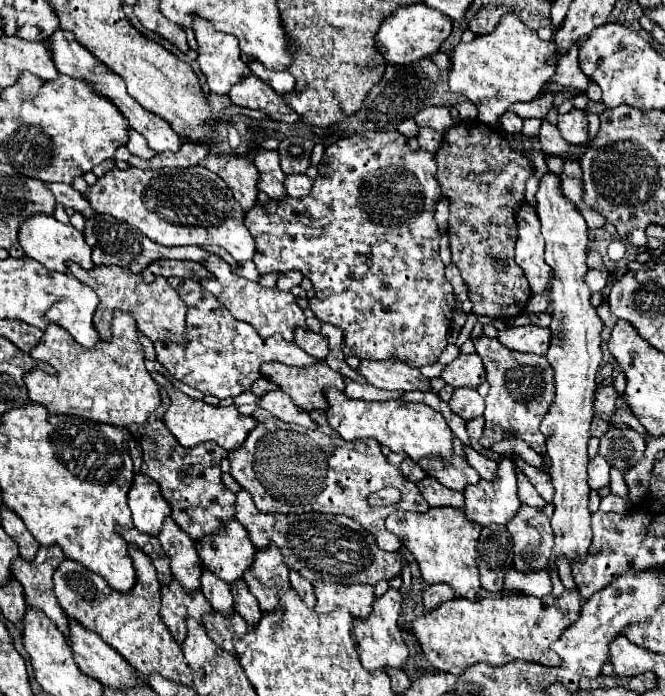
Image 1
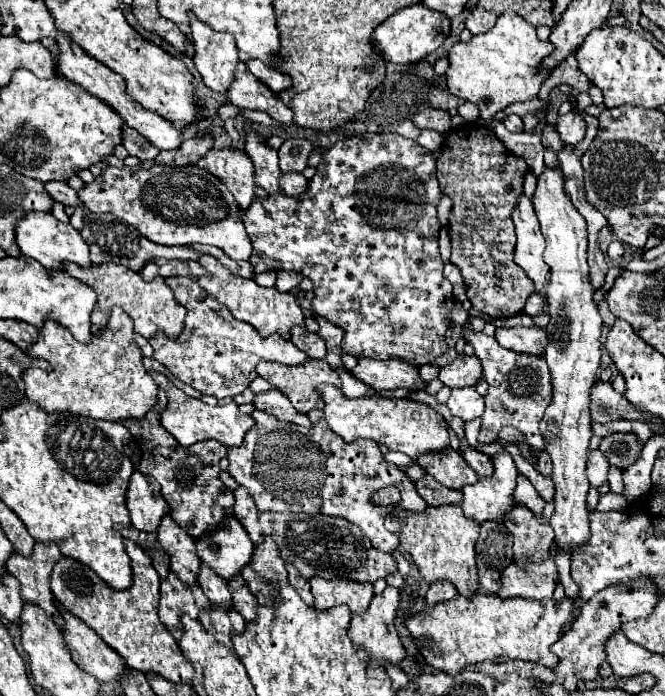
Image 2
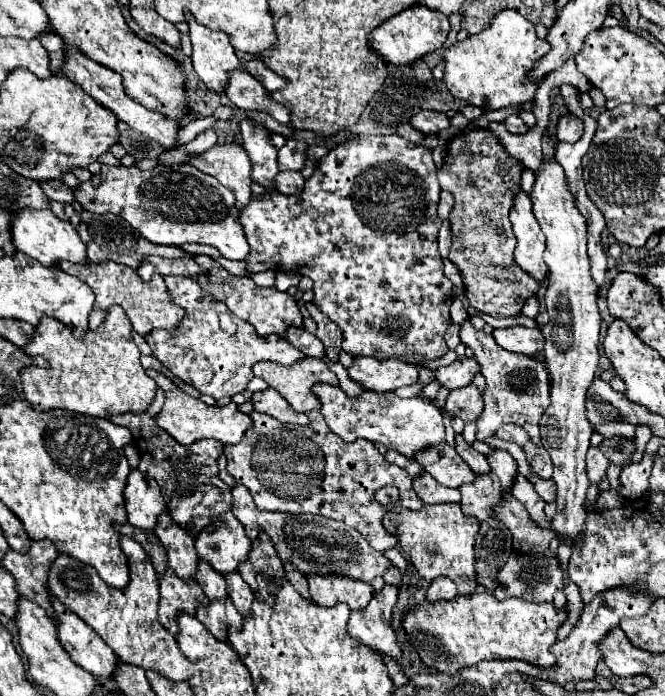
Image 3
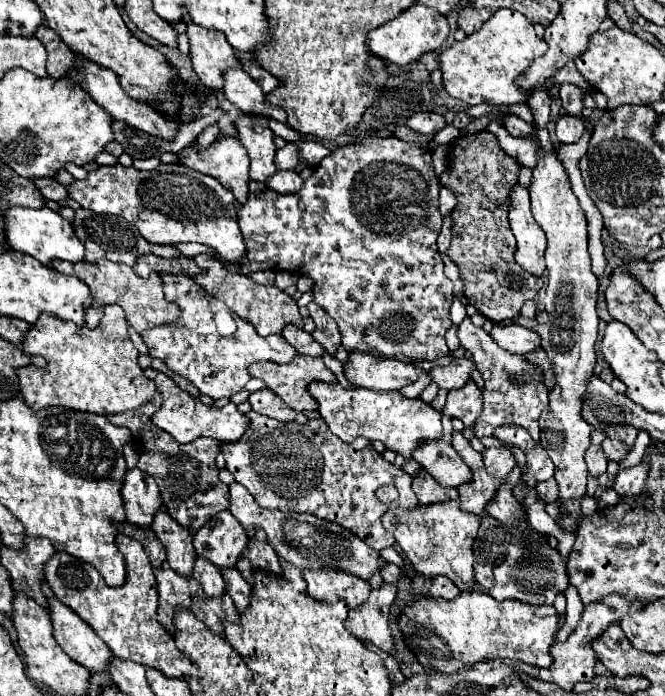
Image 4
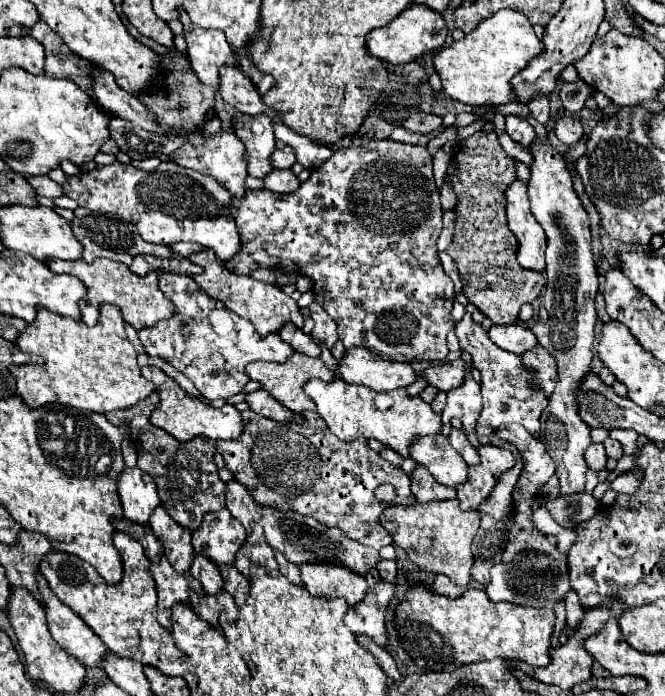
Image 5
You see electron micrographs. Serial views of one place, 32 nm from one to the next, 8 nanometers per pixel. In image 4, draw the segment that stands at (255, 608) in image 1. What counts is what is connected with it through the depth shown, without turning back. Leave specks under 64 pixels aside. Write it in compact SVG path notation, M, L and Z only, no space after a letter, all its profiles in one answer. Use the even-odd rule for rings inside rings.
M236 568L224 570L222 576L224 576L224 582L226 582L226 592L232 596L238 612L246 610L246 606L250 604L250 598L252 598L252 586L240 576L240 572Z

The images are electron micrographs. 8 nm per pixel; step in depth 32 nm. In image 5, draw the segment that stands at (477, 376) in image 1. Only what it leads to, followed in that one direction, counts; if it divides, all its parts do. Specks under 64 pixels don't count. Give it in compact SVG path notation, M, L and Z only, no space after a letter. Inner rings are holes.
M458 358L458 360L448 362L446 366L432 366L432 368L424 370L422 376L428 380L428 384L436 386L438 390L448 392L452 388L462 386L464 376L466 376L466 368L468 368L468 364L462 358Z

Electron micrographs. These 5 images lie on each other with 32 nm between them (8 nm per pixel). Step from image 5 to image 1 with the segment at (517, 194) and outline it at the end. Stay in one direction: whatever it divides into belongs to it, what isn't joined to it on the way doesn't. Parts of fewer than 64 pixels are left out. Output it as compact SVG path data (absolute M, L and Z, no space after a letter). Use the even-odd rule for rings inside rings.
M528 202L516 214L518 242L516 242L516 264L522 266L532 294L544 294L550 284L550 266L544 260L545 240L540 232L536 212Z

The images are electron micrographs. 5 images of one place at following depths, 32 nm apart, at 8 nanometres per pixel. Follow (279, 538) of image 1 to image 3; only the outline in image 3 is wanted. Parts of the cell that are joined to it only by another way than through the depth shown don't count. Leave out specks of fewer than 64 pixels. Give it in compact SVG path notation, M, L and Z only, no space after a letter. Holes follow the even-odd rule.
M234 486L232 488L234 508L232 514L242 522L246 528L246 534L250 540L258 538L260 532L266 532L270 540L274 542L280 558L284 562L290 562L294 568L298 568L304 576L306 574L344 574L346 578L372 582L378 576L384 576L394 564L384 556L384 552L374 550L358 530L348 528L344 522L338 520L326 520L316 514L290 514L290 512L260 512L248 494L246 486Z

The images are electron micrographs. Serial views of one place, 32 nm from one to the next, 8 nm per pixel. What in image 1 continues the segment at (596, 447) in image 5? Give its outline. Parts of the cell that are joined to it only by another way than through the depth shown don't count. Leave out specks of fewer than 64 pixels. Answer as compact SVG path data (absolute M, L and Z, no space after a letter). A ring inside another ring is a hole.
M596 456L588 464L588 484L592 490L600 490L610 486L610 464L602 458Z

